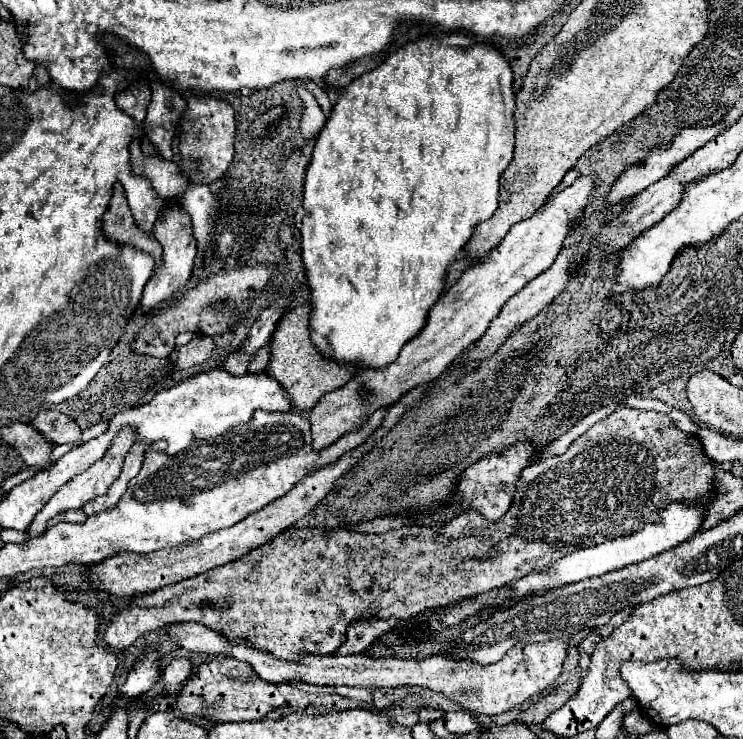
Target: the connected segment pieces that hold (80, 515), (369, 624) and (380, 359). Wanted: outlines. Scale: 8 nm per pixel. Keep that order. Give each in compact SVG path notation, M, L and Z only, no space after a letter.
M82 509L66 511L50 520L50 522L48 522L48 528L56 525L60 521L69 523L82 523L86 521L86 518L87 516Z
M388 618L388 620L360 620L348 626L346 632L346 642L342 644L342 648L338 650L338 654L358 654L366 648L370 648L370 644L382 636L384 632L388 632L390 628L394 628L398 624L396 618Z
M448 34L448 36L442 36L442 38L434 38L434 36L422 36L420 40L416 42L408 42L404 48L400 48L398 52L390 54L386 58L384 64L380 64L376 70L372 72L366 72L362 74L360 78L352 80L346 88L340 90L338 94L338 100L334 104L334 110L326 122L326 116L324 112L320 110L316 98L302 86L298 84L298 94L300 98L304 100L304 114L302 114L302 120L300 120L300 132L302 132L302 138L304 140L316 140L316 146L314 146L314 154L312 154L312 162L306 170L306 178L304 178L304 194L302 194L302 206L304 206L304 218L302 218L302 226L300 226L300 236L302 236L302 242L300 242L300 248L302 248L302 266L304 266L304 278L306 278L306 286L310 288L310 310L312 310L312 316L310 316L310 338L314 342L314 346L318 348L318 352L322 352L322 356L326 356L326 360L338 360L340 364L352 364L354 368L358 370L382 370L386 368L388 364L392 364L398 356L398 352L402 350L402 346L406 342L410 342L414 336L418 336L418 332L422 332L422 328L426 326L426 316L430 312L430 308L440 300L440 296L444 294L446 290L446 274L448 274L448 266L456 260L456 256L460 254L460 250L464 250L466 242L470 240L470 236L474 234L476 226L484 220L488 220L492 216L492 212L496 210L496 204L498 204L498 180L500 180L500 174L502 170L506 168L506 164L512 160L512 112L514 112L514 94L512 94L512 70L506 62L506 58L494 48L494 46L486 46L486 44L480 44L480 42L474 42L472 38L464 36L464 34Z

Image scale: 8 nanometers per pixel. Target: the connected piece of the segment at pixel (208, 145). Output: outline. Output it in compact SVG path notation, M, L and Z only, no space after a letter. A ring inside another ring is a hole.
M190 96L186 114L182 116L182 172L194 184L210 184L222 178L234 158L234 140L236 140L236 120L230 104L214 98Z

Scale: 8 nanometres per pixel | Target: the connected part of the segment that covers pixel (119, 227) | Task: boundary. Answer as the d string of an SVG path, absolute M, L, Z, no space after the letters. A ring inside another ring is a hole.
M114 184L114 194L110 206L102 220L104 236L118 246L132 246L148 252L154 258L154 272L162 266L162 246L152 236L152 232L144 232L132 218L132 212L126 202L126 194L122 184Z

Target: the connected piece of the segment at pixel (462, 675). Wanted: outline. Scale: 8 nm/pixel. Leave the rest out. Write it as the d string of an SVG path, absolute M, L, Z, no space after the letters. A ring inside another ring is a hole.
M186 622L186 624L174 624L166 628L170 638L178 642L186 650L202 652L202 654L214 654L214 656L232 656L238 660L246 660L252 664L252 668L258 672L260 678L268 682L286 682L286 680L300 680L308 684L330 684L330 686L426 686L432 692L440 692L456 702L464 710L476 712L480 716L494 716L508 712L512 708L522 706L528 698L538 696L544 692L550 684L558 680L562 674L562 664L566 658L568 642L564 640L550 640L550 642L532 642L532 644L514 644L510 652L504 654L502 660L494 664L474 664L474 660L466 658L454 658L454 656L430 656L424 660L398 660L398 658L366 658L366 656L318 656L318 654L306 654L298 656L300 660L278 660L276 656L270 656L266 650L258 650L254 646L246 644L232 644L226 636L222 636L216 630L210 630L208 626L200 622Z

